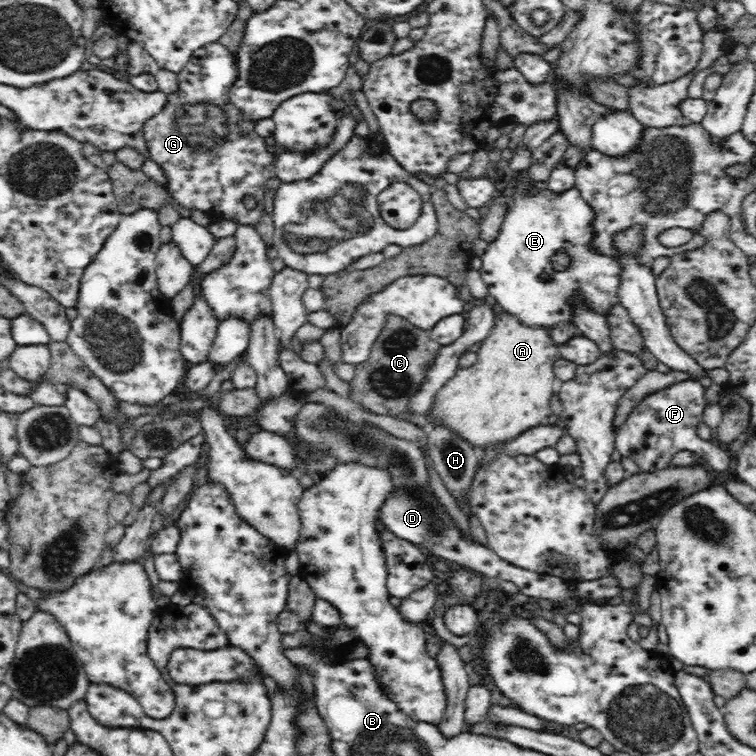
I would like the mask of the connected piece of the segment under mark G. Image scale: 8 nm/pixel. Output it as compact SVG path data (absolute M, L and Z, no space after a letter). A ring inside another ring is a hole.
M214 42L198 48L184 70L178 73L178 92L167 95L164 110L144 122L142 133L148 144L149 157L164 171L167 182L165 191L170 199L191 210L235 220L240 225L256 226L265 210L264 184L276 174L276 156L267 150L265 138L256 134L255 124L229 102L228 92L238 76L237 59L223 44ZM246 196L256 199L257 206L253 210L246 209Z

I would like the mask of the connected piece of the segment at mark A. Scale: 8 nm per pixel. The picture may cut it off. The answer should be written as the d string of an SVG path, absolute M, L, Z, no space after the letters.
M499 309L494 328L474 351L477 361L455 372L436 393L428 414L433 416L434 425L443 424L457 432L478 451L490 450L496 444L512 442L551 415L549 404L556 380L552 365L561 356L548 328L522 324Z

